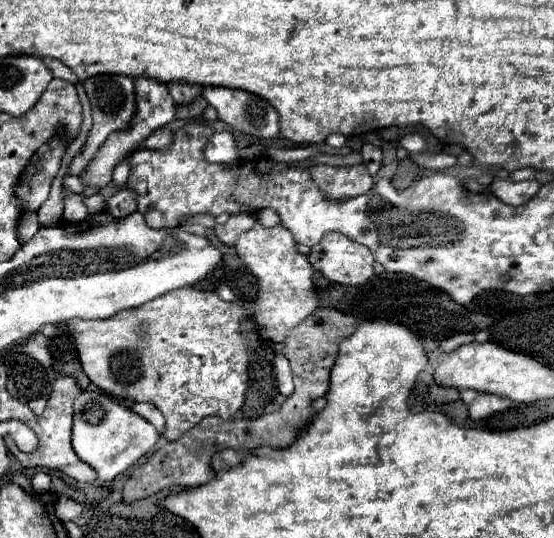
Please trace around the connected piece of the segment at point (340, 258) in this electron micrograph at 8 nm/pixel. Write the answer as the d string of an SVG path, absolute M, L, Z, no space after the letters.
M329 234L311 248L309 262L331 282L343 286L363 286L373 278L373 254L369 248L341 234Z

